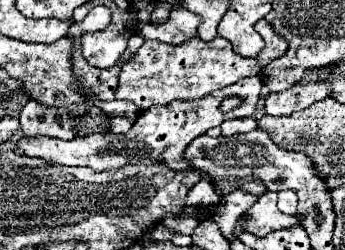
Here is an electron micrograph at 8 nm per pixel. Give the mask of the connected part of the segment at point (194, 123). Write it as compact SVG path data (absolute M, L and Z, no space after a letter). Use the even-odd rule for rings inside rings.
M251 76L243 78L227 88L215 90L213 94L207 94L205 98L199 100L175 100L167 106L151 106L149 110L141 112L139 118L133 122L131 130L127 134L113 134L113 132L95 132L87 134L75 140L59 140L51 136L23 136L19 138L17 146L27 154L35 158L49 160L53 164L65 164L65 166L87 166L97 172L101 170L111 170L111 168L121 168L127 164L167 164L173 170L185 170L191 164L183 158L183 150L191 140L197 136L205 134L211 126L219 126L223 120L229 118L249 117L259 102L259 92L261 92L261 78ZM225 98L239 98L243 104L239 104L235 110L228 114L221 112L219 106Z

